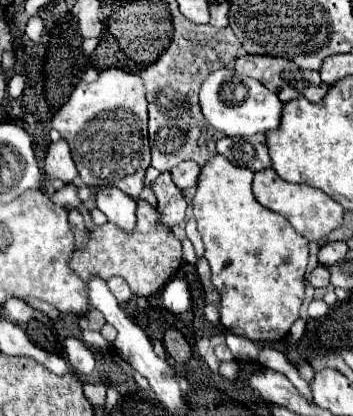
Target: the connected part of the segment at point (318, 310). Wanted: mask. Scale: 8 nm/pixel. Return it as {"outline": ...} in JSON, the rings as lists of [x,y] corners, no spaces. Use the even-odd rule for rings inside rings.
{"outline":[[[312,301],[308,307],[310,319],[322,319],[324,315],[328,315],[328,311],[330,311],[330,305],[326,301]]]}

